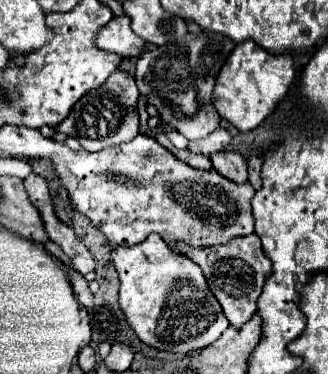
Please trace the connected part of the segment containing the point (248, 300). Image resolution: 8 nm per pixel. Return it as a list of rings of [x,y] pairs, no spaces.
[[[251,233],[247,237],[231,239],[229,243],[217,245],[217,247],[201,247],[199,249],[199,247],[187,247],[187,245],[171,245],[171,249],[193,259],[195,263],[199,263],[199,267],[203,269],[205,279],[209,283],[209,289],[221,303],[223,313],[233,327],[241,327],[243,323],[247,323],[251,319],[251,315],[257,311],[257,299],[261,295],[261,289],[263,289],[267,277],[271,275],[271,261],[263,253],[261,241],[255,233]]]

